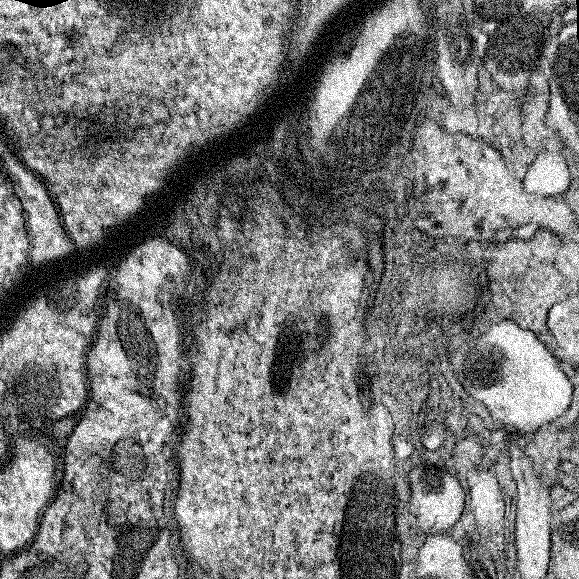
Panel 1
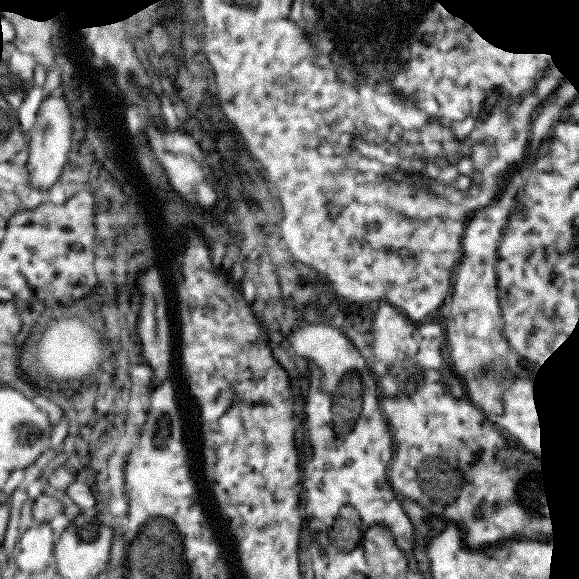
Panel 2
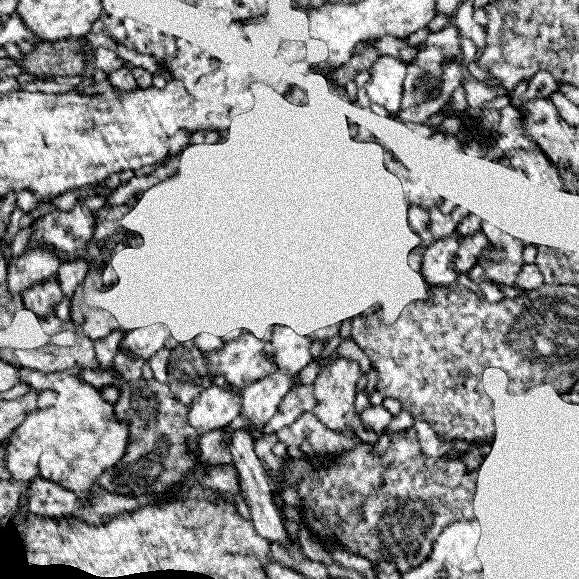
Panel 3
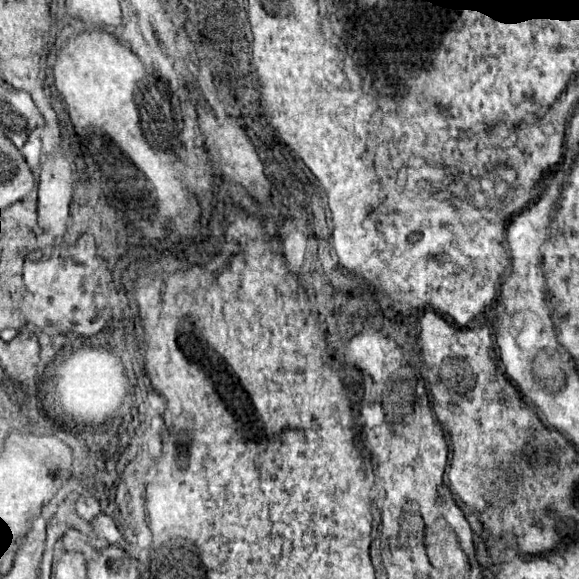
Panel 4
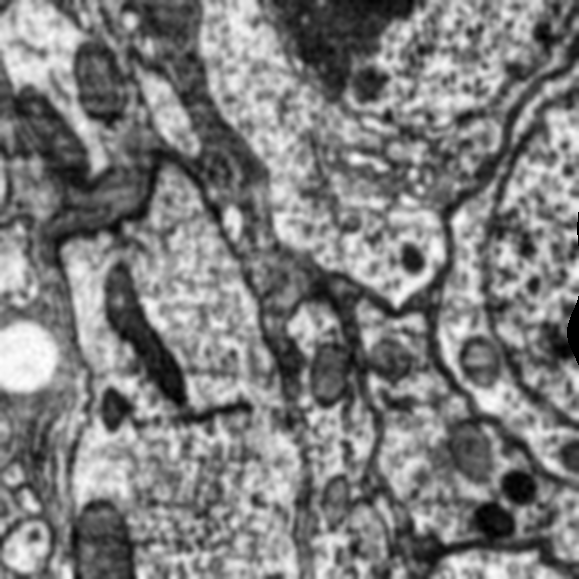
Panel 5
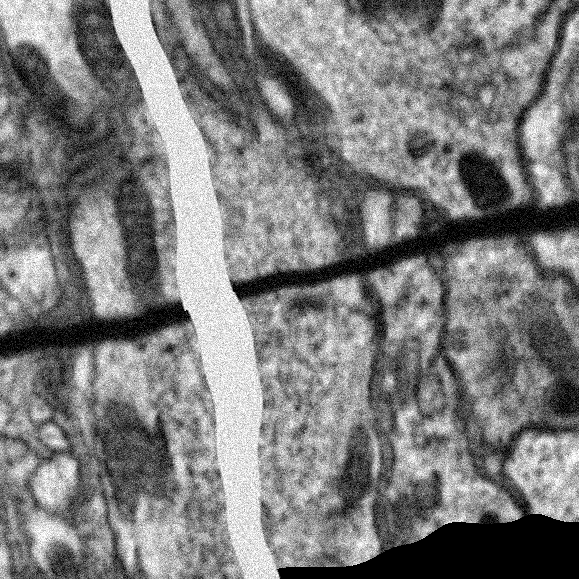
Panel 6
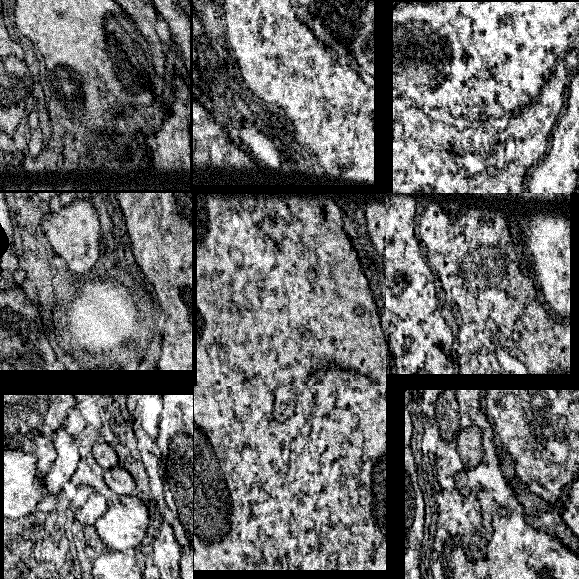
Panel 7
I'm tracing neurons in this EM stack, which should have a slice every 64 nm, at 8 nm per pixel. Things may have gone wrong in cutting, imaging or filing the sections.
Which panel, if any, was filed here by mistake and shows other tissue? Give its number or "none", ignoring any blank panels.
3

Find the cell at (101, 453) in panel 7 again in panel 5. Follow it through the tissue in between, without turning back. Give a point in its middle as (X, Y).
(15, 477)

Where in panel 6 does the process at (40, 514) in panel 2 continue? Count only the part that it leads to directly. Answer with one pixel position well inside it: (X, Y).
(15, 447)

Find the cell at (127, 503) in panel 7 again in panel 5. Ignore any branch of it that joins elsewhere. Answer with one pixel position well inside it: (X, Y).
(26, 551)

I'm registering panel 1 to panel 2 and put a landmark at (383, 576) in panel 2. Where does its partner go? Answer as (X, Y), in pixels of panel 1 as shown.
(93, 500)

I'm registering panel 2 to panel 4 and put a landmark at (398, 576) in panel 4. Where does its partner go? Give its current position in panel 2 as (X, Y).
(327, 570)

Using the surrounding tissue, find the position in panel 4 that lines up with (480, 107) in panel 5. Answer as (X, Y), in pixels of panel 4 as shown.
(537, 116)

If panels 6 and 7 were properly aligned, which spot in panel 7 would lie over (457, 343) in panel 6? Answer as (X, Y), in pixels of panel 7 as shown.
(497, 403)

